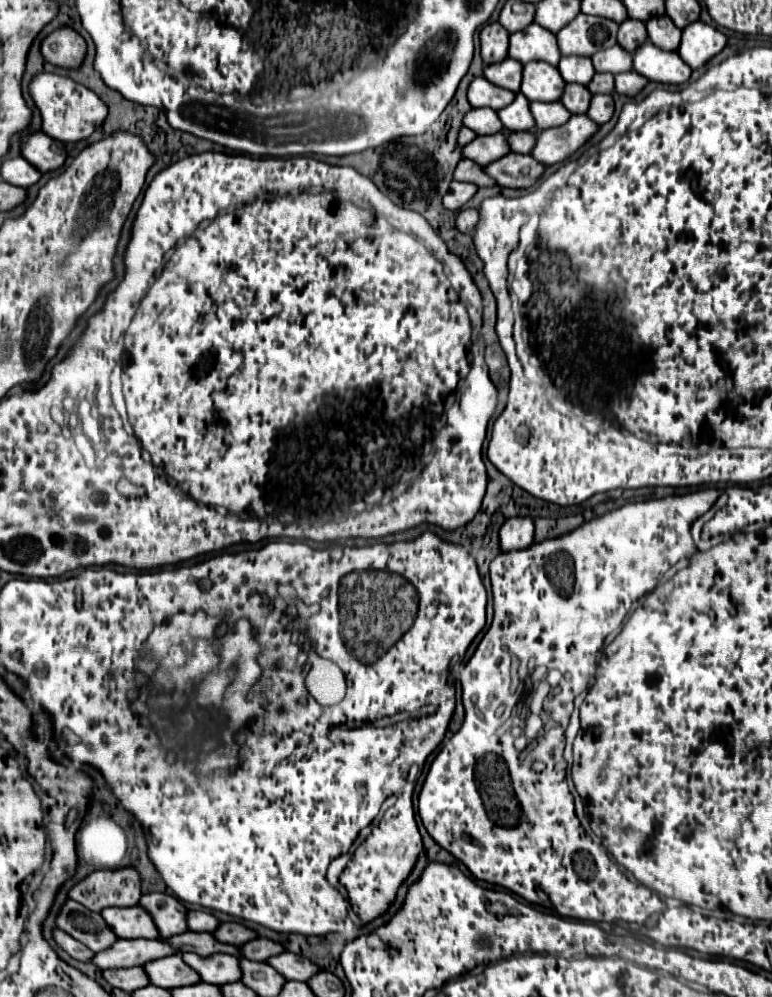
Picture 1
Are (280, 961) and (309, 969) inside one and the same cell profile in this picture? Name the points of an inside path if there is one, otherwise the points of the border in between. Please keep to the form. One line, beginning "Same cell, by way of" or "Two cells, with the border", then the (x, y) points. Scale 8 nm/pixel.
Same cell, by way of (295, 966)

